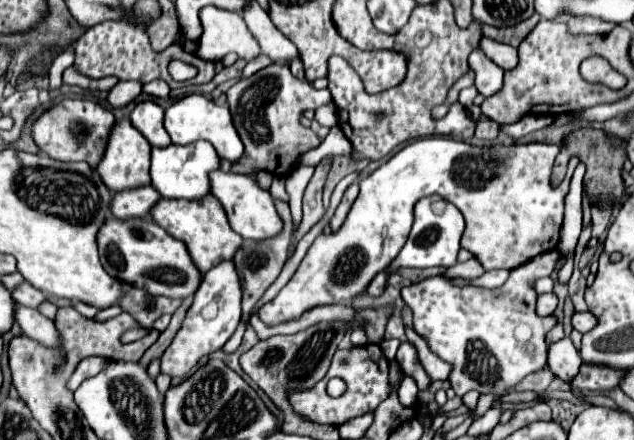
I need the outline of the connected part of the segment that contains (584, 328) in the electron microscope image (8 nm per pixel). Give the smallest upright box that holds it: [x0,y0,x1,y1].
[571,311,597,333]

